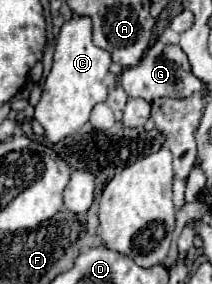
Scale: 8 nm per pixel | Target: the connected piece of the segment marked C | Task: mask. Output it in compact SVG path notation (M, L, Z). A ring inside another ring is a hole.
M73 16L61 26L53 54L53 68L45 78L43 94L35 106L35 120L43 126L47 140L59 142L65 136L75 134L89 120L93 106L105 102L107 86L103 84L103 78L107 76L109 66L111 54L91 42L91 18Z

